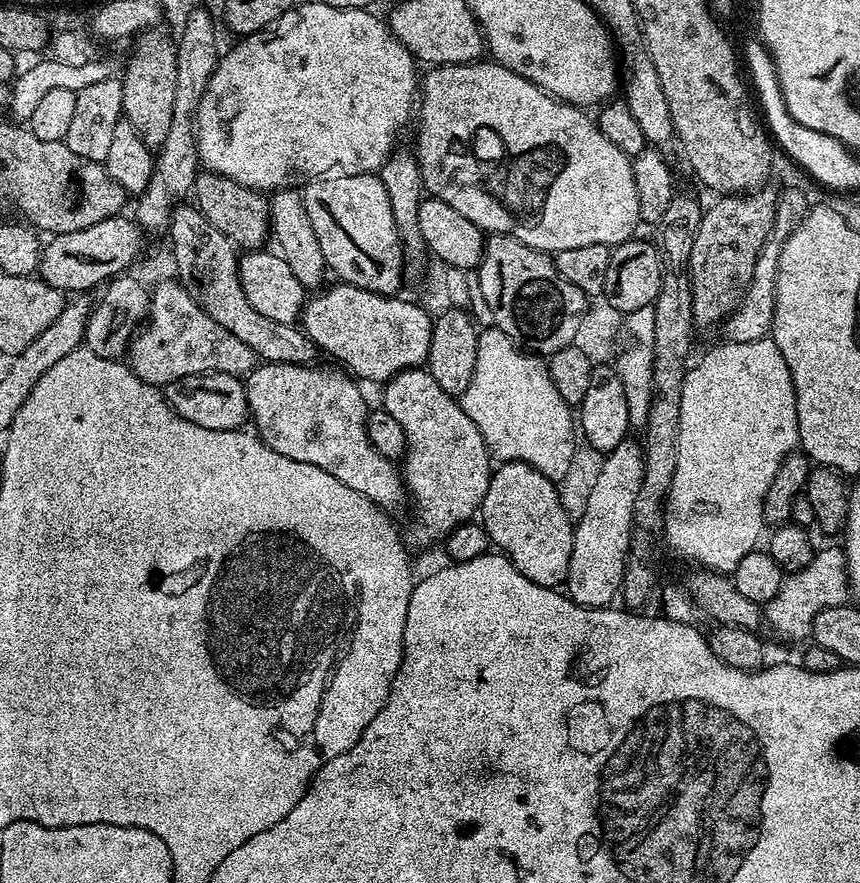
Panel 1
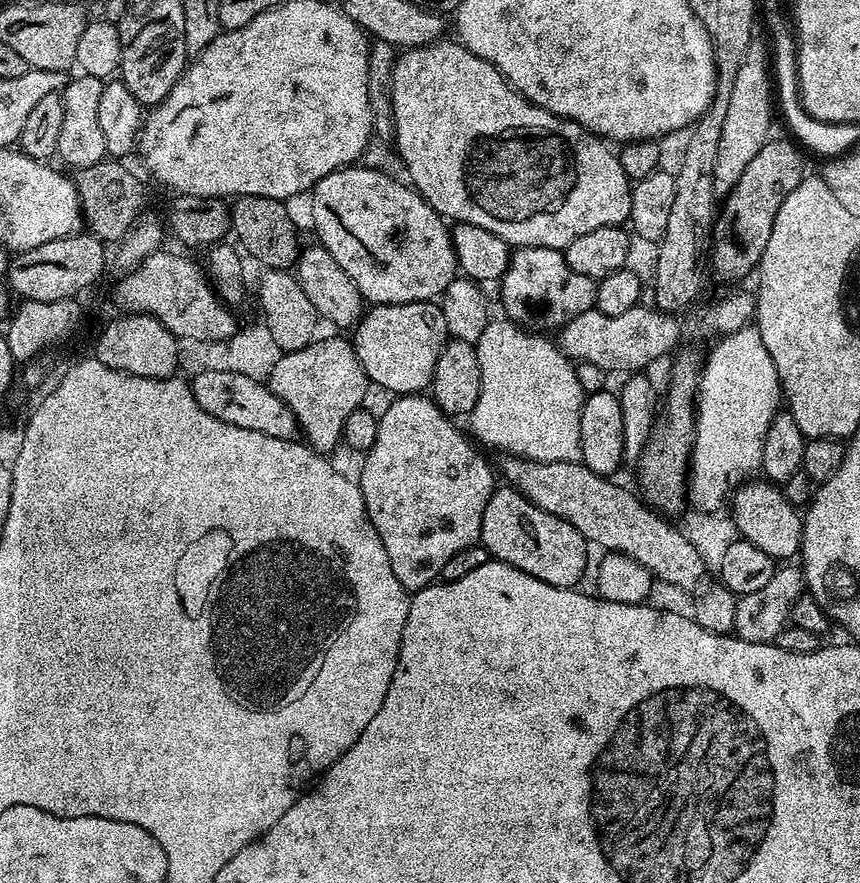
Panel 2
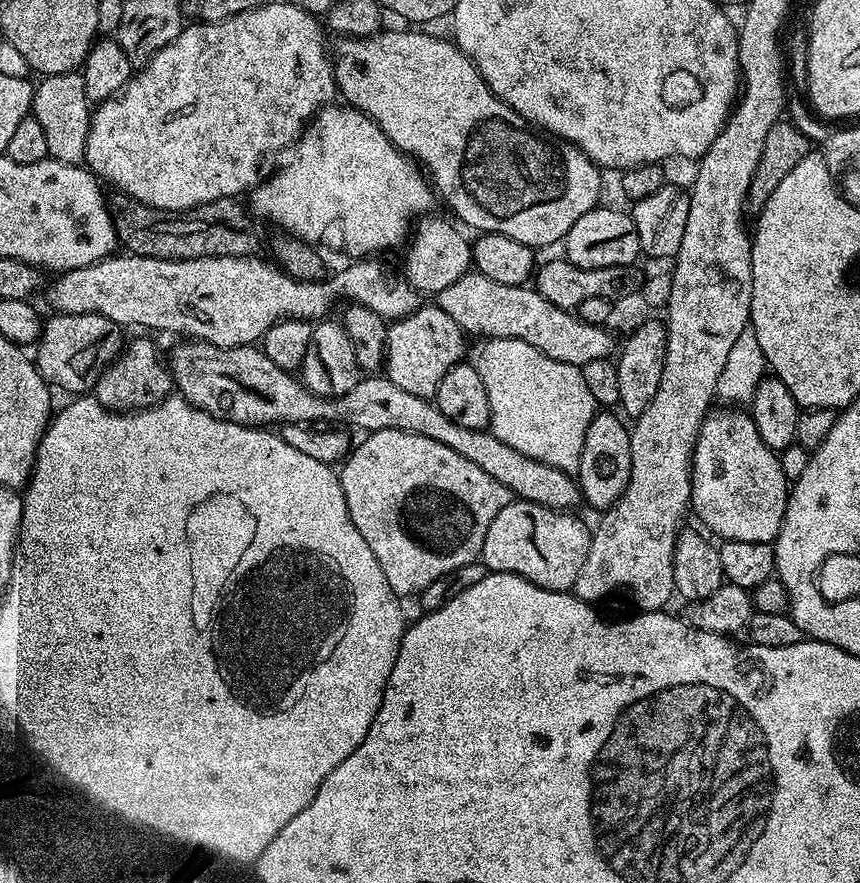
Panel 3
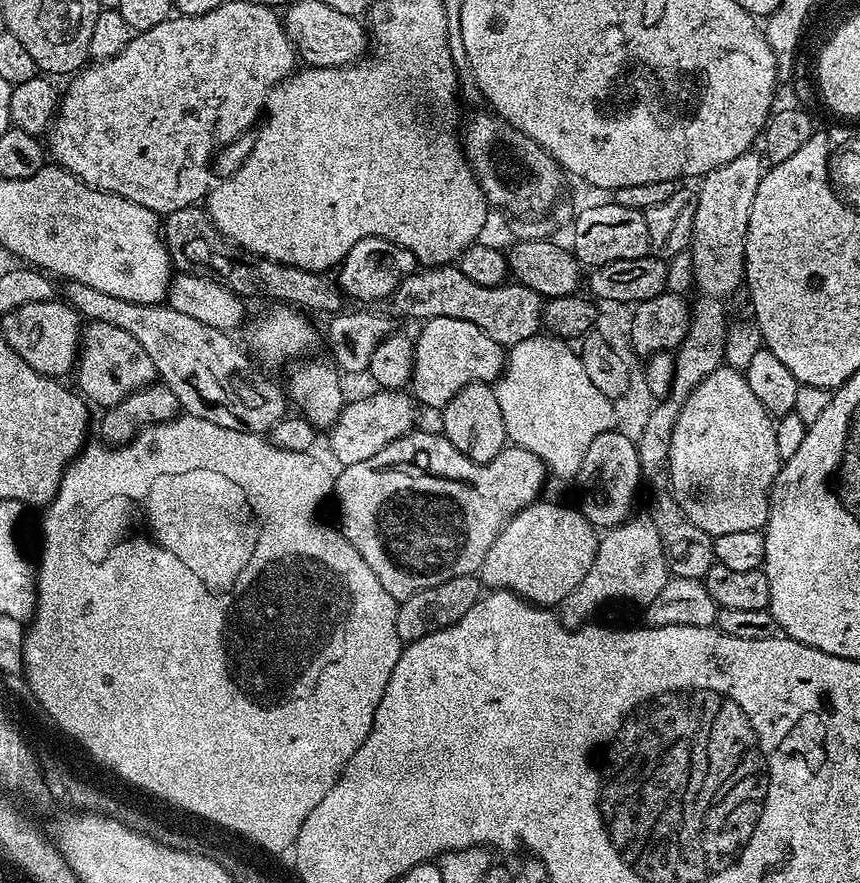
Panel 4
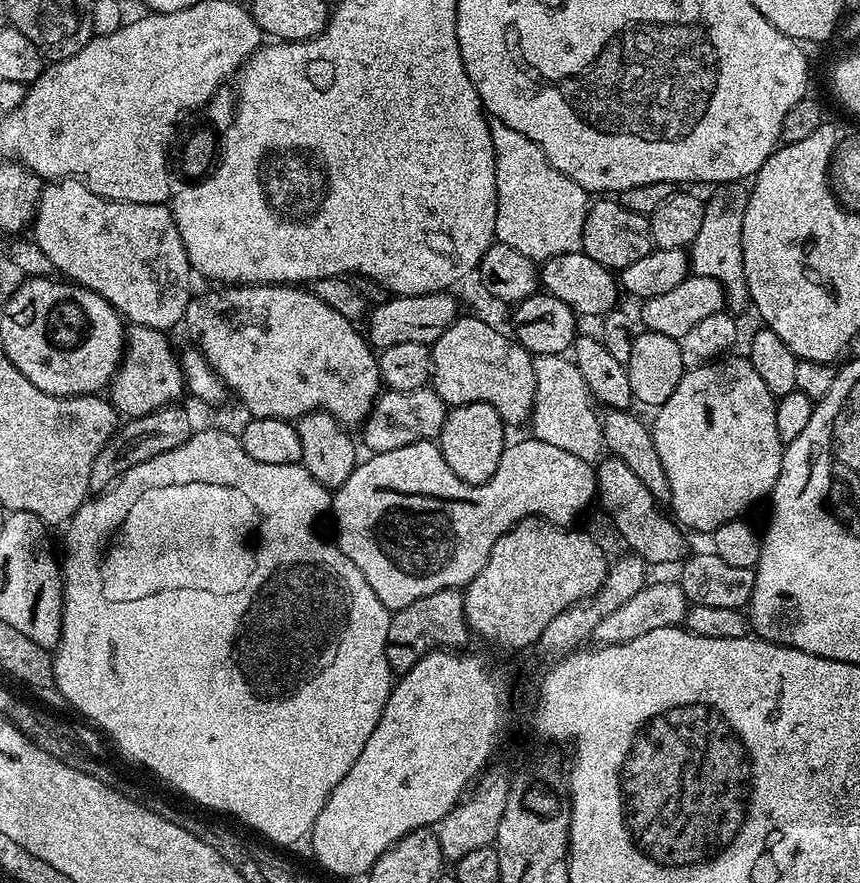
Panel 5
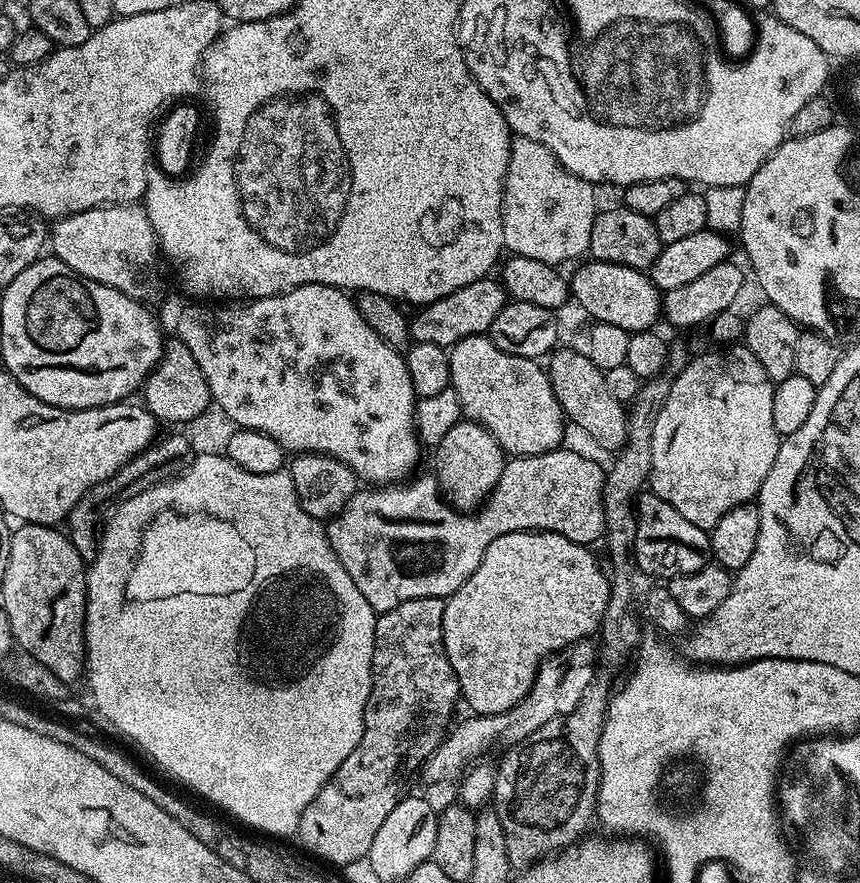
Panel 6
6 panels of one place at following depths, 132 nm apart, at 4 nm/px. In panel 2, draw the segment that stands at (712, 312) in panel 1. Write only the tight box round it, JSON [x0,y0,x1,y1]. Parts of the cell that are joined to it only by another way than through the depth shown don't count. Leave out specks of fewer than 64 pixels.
[710,140,805,280]

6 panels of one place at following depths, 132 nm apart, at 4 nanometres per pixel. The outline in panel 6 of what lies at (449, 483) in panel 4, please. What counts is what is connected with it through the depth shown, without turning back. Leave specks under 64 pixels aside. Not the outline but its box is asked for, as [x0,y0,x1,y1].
[327,446,605,614]

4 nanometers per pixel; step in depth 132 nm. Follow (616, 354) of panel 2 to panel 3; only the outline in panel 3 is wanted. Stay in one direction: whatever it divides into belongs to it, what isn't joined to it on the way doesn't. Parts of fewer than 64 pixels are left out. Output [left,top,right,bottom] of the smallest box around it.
[438,270,613,366]

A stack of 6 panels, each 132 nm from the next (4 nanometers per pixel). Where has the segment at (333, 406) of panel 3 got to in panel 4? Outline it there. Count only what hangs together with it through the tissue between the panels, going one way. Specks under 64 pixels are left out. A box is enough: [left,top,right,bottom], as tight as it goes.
[63,280,290,434]

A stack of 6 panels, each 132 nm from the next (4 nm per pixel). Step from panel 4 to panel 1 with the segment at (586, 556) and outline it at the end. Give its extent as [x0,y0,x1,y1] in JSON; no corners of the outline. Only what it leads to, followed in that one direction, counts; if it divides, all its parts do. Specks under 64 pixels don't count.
[478,460,574,589]

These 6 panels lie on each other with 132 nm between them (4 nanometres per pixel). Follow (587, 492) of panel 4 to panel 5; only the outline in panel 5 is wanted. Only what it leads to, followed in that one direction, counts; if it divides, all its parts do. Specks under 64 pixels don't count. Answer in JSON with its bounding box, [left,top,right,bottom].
[595,455,686,565]

